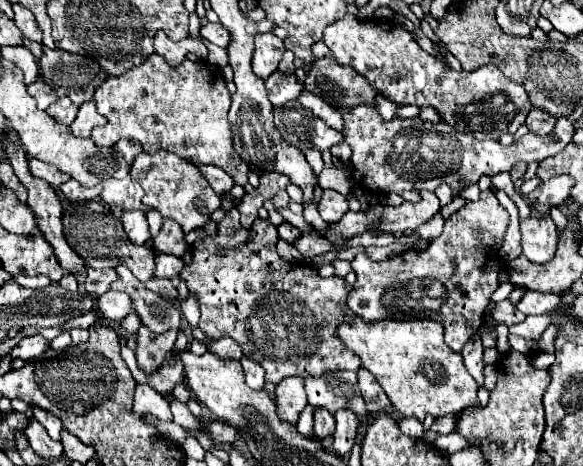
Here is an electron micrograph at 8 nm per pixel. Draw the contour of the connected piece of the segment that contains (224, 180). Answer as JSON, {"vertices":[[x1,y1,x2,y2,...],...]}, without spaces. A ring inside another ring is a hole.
{"vertices":[[193,163,193,165,197,165,197,169,209,181,209,185,213,187,213,191,217,191,217,195,221,195,223,191,231,191,233,179,225,171,221,171,219,167,213,167,213,165,201,165,201,163]]}

